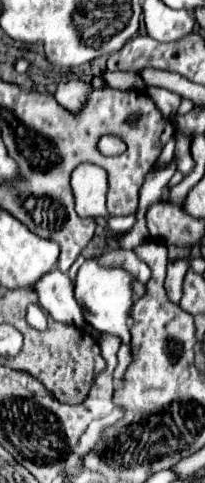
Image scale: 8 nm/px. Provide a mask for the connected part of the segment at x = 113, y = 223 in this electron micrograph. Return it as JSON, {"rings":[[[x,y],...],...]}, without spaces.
{"rings":[[[130,215],[130,217],[110,217],[108,221],[106,221],[106,227],[104,227],[104,231],[108,233],[108,231],[126,231],[126,229],[130,229],[132,227],[132,223],[134,223],[134,215]]]}

